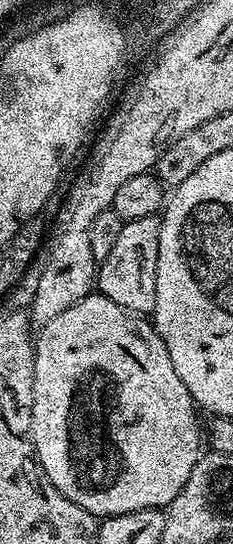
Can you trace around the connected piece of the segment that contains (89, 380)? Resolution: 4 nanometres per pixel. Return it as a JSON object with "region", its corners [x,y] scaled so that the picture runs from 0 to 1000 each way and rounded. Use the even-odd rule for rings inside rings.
{"region":[[[386,540],[339,548],[322,563],[288,563],[270,577],[219,585],[219,592],[172,597],[150,618],[142,643],[142,744],[133,746],[133,798],[142,818],[159,829],[159,847],[202,871],[202,879],[305,923],[356,930],[395,949],[446,952],[562,945],[579,938],[635,934],[704,936],[785,901],[785,886],[820,879],[820,864],[837,864],[850,846],[871,836],[871,787],[845,781],[850,752],[828,741],[803,710],[785,710],[785,695],[751,688],[751,673],[734,673],[734,651],[717,651],[717,636],[700,636],[700,621],[682,621],[670,603],[635,586],[545,574],[511,564],[476,548],[429,540]]]}

